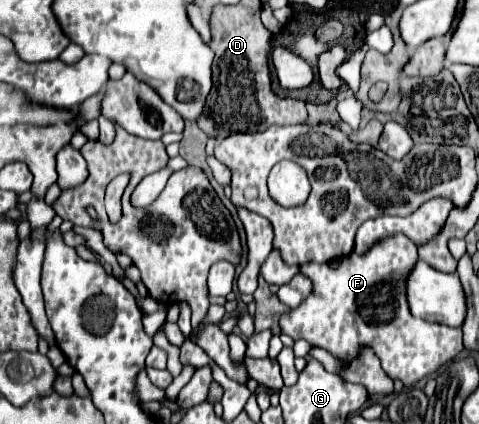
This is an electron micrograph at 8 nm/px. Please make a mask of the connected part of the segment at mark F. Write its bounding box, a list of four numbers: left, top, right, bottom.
[280,235,462,387]

